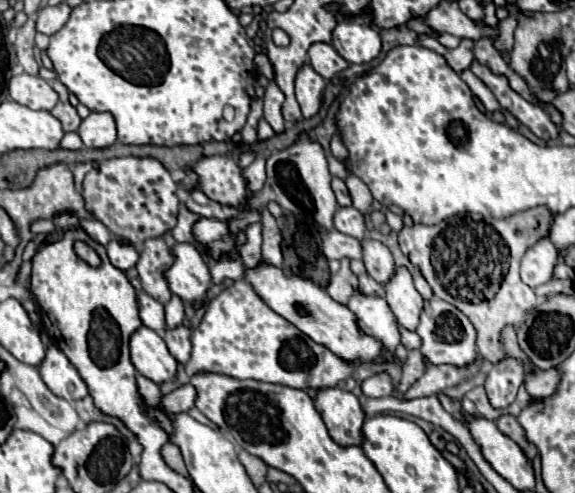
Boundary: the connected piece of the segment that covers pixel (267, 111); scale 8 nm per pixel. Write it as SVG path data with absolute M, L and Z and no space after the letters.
M270 82L264 94L264 118L272 126L276 134L284 132L284 118L282 118L282 104L284 104L284 94L276 86L276 82Z

